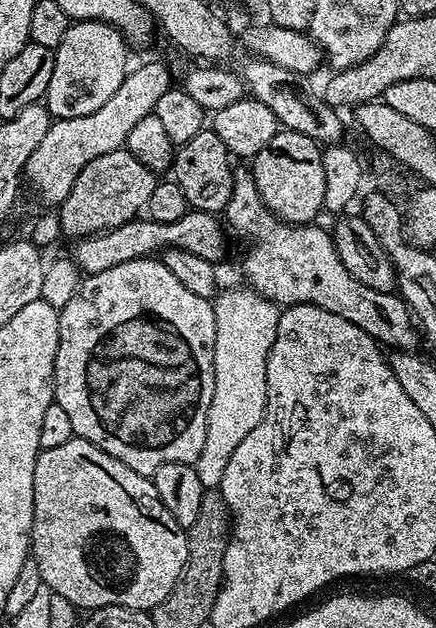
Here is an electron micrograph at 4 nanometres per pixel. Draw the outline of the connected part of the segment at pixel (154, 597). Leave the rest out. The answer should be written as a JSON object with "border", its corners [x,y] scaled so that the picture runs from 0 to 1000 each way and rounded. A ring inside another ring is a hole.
{"border":[[[170,694],[138,712],[94,717],[83,731],[69,871],[73,892],[92,903],[96,930],[117,938],[122,949],[156,954],[172,971],[264,963],[349,973],[385,954],[427,908],[431,849],[367,801],[367,788],[358,788],[358,775],[337,755],[303,750],[275,731],[229,718],[190,696]]]}

